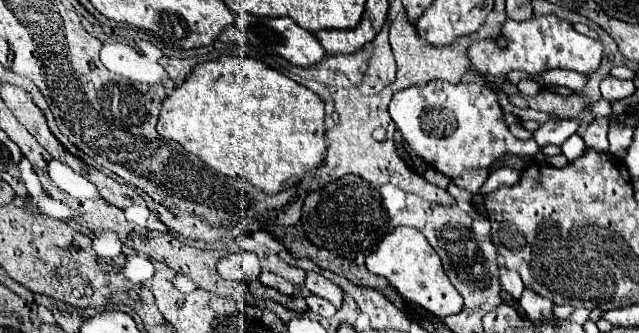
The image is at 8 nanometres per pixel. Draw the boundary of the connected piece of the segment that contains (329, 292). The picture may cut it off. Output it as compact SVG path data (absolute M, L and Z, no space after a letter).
M309 271L307 273L307 279L305 279L305 287L317 295L317 297L323 297L327 299L331 305L335 305L337 309L341 309L343 305L343 289L339 285L335 285L333 281L325 279L321 273L315 273L315 271Z

